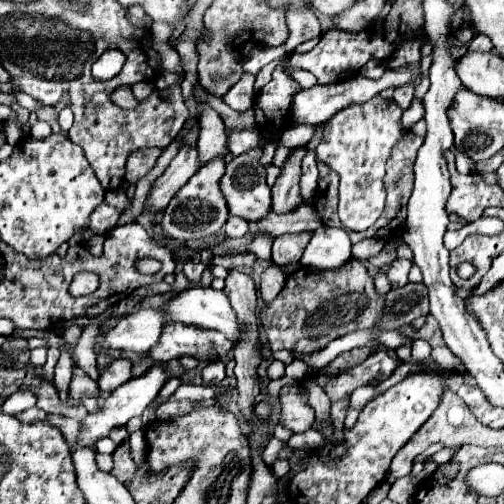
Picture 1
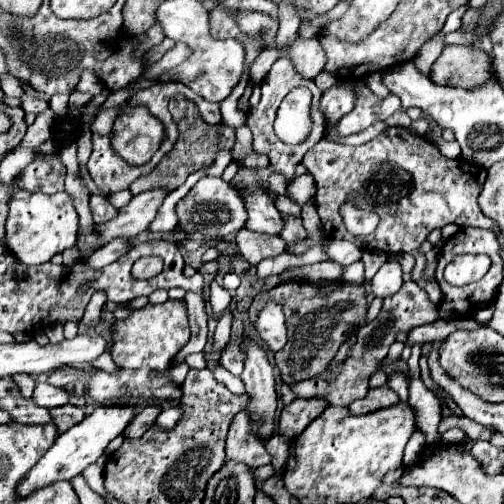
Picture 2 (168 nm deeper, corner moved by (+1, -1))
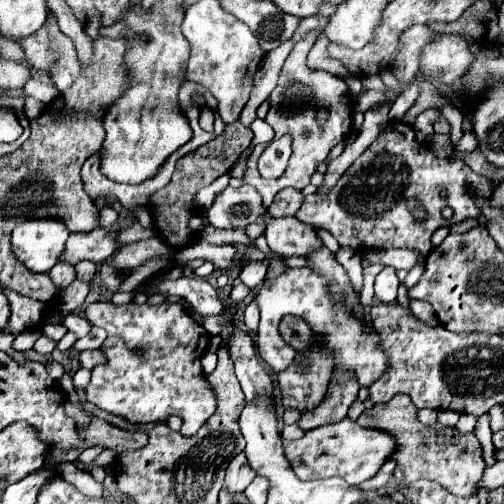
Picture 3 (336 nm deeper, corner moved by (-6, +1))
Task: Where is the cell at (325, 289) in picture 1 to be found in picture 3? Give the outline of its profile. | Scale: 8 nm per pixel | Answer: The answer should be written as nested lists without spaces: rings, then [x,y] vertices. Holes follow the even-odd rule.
[[[285,317],[281,321],[281,335],[297,351],[297,357],[295,357],[291,369],[287,369],[287,373],[279,375],[281,403],[285,409],[291,407],[291,409],[297,409],[301,413],[311,411],[325,397],[327,383],[331,379],[331,355],[325,353],[323,341],[315,339],[315,335],[311,333],[311,327],[305,321],[301,321],[299,317]]]

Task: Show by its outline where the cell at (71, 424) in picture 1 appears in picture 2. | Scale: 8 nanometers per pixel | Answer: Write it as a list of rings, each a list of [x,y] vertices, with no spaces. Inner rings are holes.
[[[18,374],[15,375],[13,379],[19,387],[21,395],[25,399],[29,399],[33,395],[35,388],[35,381],[32,377],[27,374]]]

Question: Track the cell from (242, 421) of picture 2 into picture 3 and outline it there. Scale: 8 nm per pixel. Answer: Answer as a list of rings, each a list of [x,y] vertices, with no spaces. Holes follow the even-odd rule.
[[[241,453],[239,457],[235,457],[235,459],[229,463],[223,489],[225,489],[227,493],[243,493],[253,479],[255,479],[255,473],[253,473],[253,469],[247,465],[245,455]]]

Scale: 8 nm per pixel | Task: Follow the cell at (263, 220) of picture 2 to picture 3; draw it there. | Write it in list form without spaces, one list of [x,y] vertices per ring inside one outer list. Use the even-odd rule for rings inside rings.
[[[295,217],[269,219],[265,237],[267,237],[269,249],[283,257],[309,255],[323,247],[323,241],[317,235],[317,229],[295,221]]]

